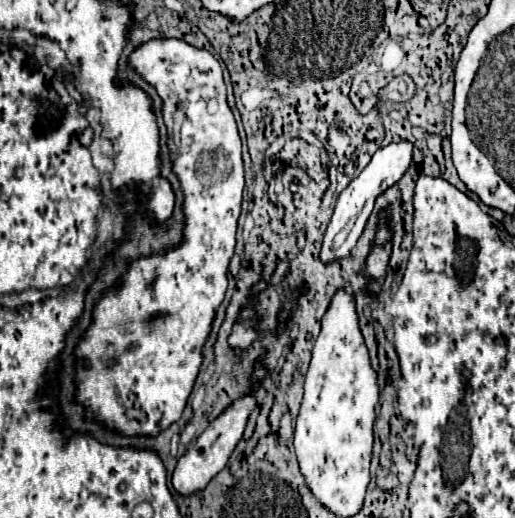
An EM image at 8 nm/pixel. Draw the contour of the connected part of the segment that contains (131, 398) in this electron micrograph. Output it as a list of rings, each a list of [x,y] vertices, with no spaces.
[[[160,38],[160,40],[150,40],[146,44],[142,44],[138,50],[132,52],[130,56],[130,64],[136,68],[136,72],[146,80],[150,82],[160,98],[164,100],[164,120],[166,122],[174,122],[174,112],[176,108],[180,106],[180,102],[186,104],[186,120],[182,124],[182,130],[180,130],[180,144],[178,144],[178,150],[174,154],[174,172],[178,174],[180,178],[180,184],[182,184],[182,190],[184,190],[184,214],[186,214],[186,238],[184,242],[164,254],[164,256],[150,256],[150,258],[144,258],[144,260],[138,260],[138,262],[132,262],[124,274],[124,284],[122,288],[118,290],[108,290],[102,300],[98,302],[96,310],[94,310],[94,322],[92,326],[86,330],[86,340],[82,340],[82,344],[78,346],[76,350],[76,356],[78,356],[78,390],[76,390],[76,398],[84,404],[88,416],[100,420],[100,422],[106,422],[110,428],[118,428],[122,434],[126,436],[138,436],[138,434],[158,434],[160,430],[168,428],[174,420],[178,420],[182,416],[182,410],[186,408],[186,402],[188,402],[188,396],[194,388],[194,382],[196,382],[196,376],[200,372],[200,366],[204,362],[204,354],[202,354],[202,348],[208,340],[208,334],[212,330],[212,324],[214,324],[214,318],[216,318],[216,312],[218,312],[218,306],[222,304],[224,300],[224,294],[226,294],[226,288],[228,288],[228,266],[230,266],[230,260],[234,256],[234,246],[236,246],[236,228],[238,228],[238,216],[240,216],[240,206],[242,206],[242,192],[244,192],[244,164],[242,164],[242,148],[240,148],[240,136],[238,136],[238,130],[236,130],[236,122],[234,122],[234,116],[232,116],[232,110],[226,102],[226,86],[224,86],[224,78],[222,78],[222,68],[218,64],[218,60],[206,52],[206,50],[200,50],[200,48],[194,48],[190,44],[186,44],[184,40],[176,40],[176,38]]]

